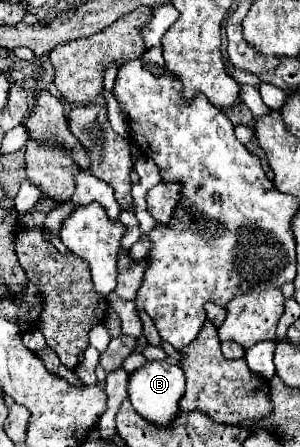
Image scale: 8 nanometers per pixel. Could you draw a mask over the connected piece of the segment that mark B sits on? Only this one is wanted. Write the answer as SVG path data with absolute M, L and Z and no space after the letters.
M147 360L141 368L137 368L129 376L127 392L129 392L129 402L141 416L145 416L145 420L153 420L153 424L167 426L169 422L173 422L173 416L177 416L179 412L177 404L185 392L185 376L177 364L169 364L165 360L163 362Z

